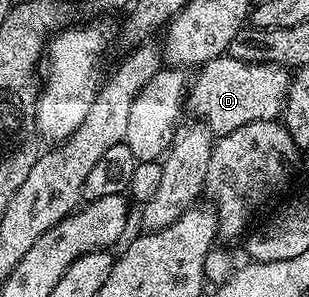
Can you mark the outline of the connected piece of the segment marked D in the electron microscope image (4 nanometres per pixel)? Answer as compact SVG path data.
M225 55L215 57L212 61L199 66L191 82L186 98L186 109L193 113L197 122L208 126L210 132L216 137L224 137L230 131L238 131L238 127L246 127L246 123L255 121L275 121L283 114L284 105L288 102L288 82L290 73L285 66L269 65L267 63L249 63L240 61L237 57Z

